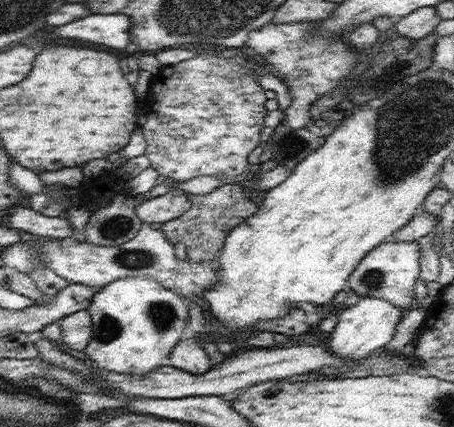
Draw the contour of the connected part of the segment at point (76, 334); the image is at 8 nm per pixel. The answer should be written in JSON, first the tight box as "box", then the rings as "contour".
{"box":[60,310,92,351],"contour":[[[81,310],[60,319],[63,341],[77,351],[84,351],[92,336],[92,319],[88,310]]]}

